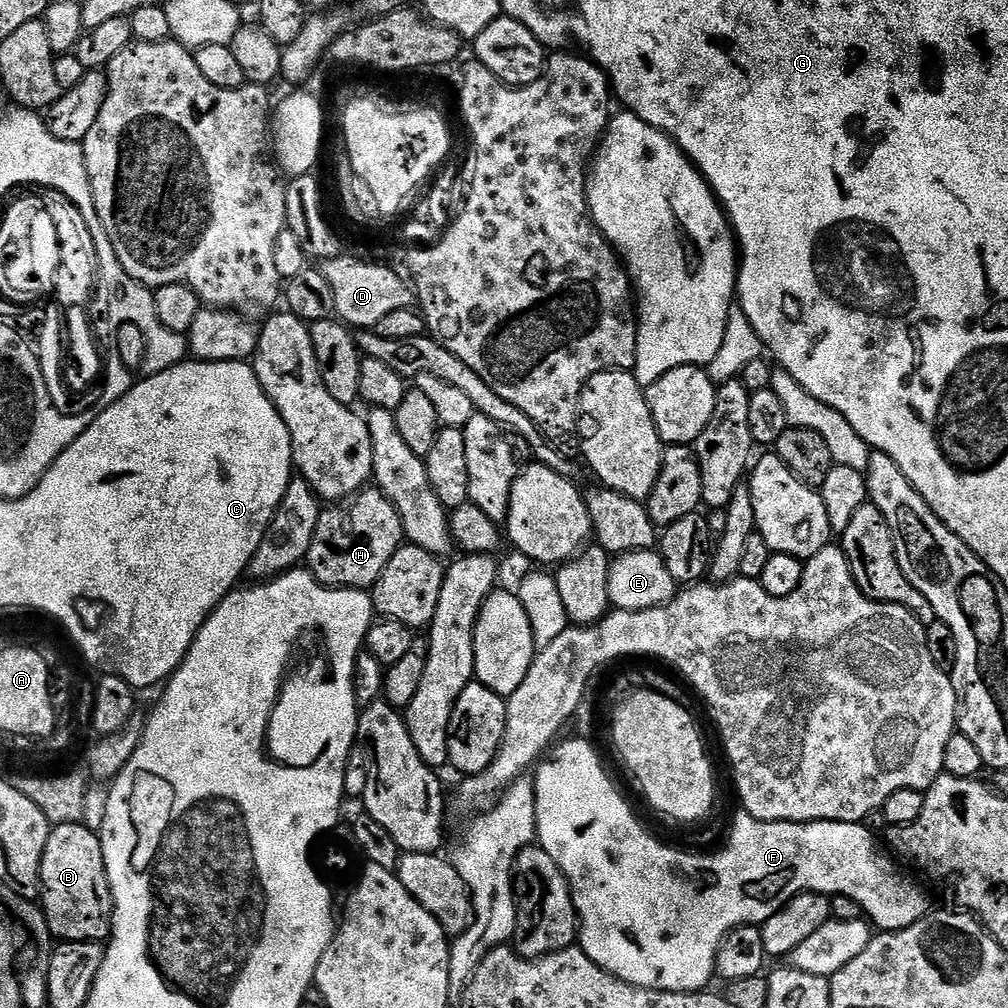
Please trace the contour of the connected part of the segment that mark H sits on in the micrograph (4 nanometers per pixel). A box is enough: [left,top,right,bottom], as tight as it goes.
[307,486,406,590]

